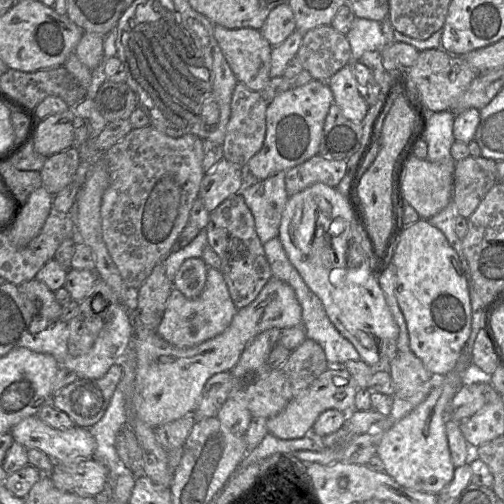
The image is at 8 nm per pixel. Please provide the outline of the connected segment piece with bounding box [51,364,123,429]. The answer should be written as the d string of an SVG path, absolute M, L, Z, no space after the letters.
M114 364L101 378L79 378L54 394L51 398L51 404L65 412L76 426L89 429L103 417L122 375L122 366Z

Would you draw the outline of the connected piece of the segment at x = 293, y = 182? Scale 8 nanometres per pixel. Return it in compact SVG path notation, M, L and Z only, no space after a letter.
M314 155L286 171L285 186L292 196L315 183L335 188L347 171L347 160L330 160Z

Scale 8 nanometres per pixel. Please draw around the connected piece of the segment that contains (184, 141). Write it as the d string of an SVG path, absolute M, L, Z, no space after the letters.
M149 124L133 128L102 155L110 175L110 184L101 204L103 239L126 285L137 290L153 268L173 251L177 238L189 223L191 208L199 197L200 184L205 176L202 167L203 139L194 134L173 138Z

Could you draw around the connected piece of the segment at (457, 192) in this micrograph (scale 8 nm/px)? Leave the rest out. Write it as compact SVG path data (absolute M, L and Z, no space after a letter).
M469 155L456 161L453 173L452 202L456 206L457 213L467 219L496 183L495 160Z

